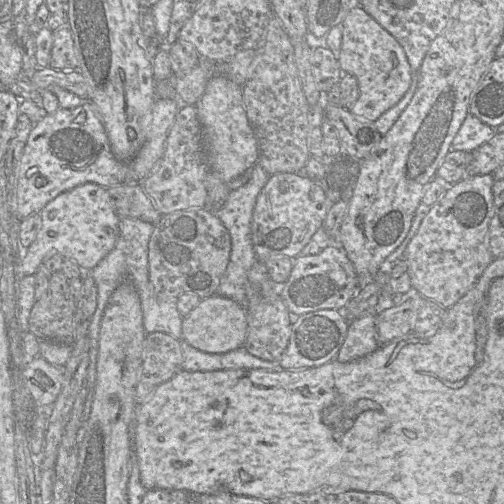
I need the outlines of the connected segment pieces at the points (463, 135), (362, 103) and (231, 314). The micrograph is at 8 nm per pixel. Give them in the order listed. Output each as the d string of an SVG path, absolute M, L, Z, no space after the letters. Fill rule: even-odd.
M468 113L452 141L451 150L474 152L488 142L495 133L493 127Z
M358 3L352 5L341 23L342 44L338 62L343 73L353 75L358 82L359 97L350 112L363 120L375 122L397 104L410 87L412 70L405 51Z
M218 293L201 299L199 304L184 318L182 339L194 348L212 354L221 354L245 346L248 332L245 306Z

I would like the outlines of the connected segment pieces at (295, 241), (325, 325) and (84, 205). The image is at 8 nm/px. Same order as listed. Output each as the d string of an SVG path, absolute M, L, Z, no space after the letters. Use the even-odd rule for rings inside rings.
M303 173L270 175L259 193L252 217L252 242L258 261L272 256L296 258L318 228L323 227L329 209L329 198L320 183Z
M322 309L301 316L290 314L291 336L287 349L278 361L284 370L302 370L324 365L336 358L346 338L350 321L343 310Z
M84 183L49 201L40 212L41 228L33 243L24 250L19 275L35 275L49 254L61 254L77 262L80 268L93 269L116 245L120 216L107 188Z

